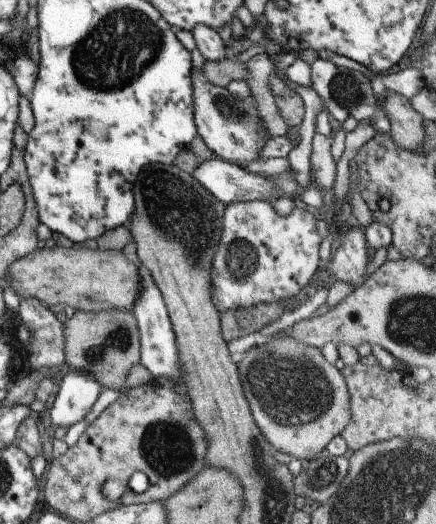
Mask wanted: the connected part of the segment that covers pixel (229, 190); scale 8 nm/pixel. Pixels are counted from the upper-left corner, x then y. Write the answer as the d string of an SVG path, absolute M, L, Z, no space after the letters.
M212 156L211 160L200 160L192 176L212 196L226 205L251 200L265 200L274 204L276 199L284 196L274 193L272 183L260 174L249 173L218 156Z

